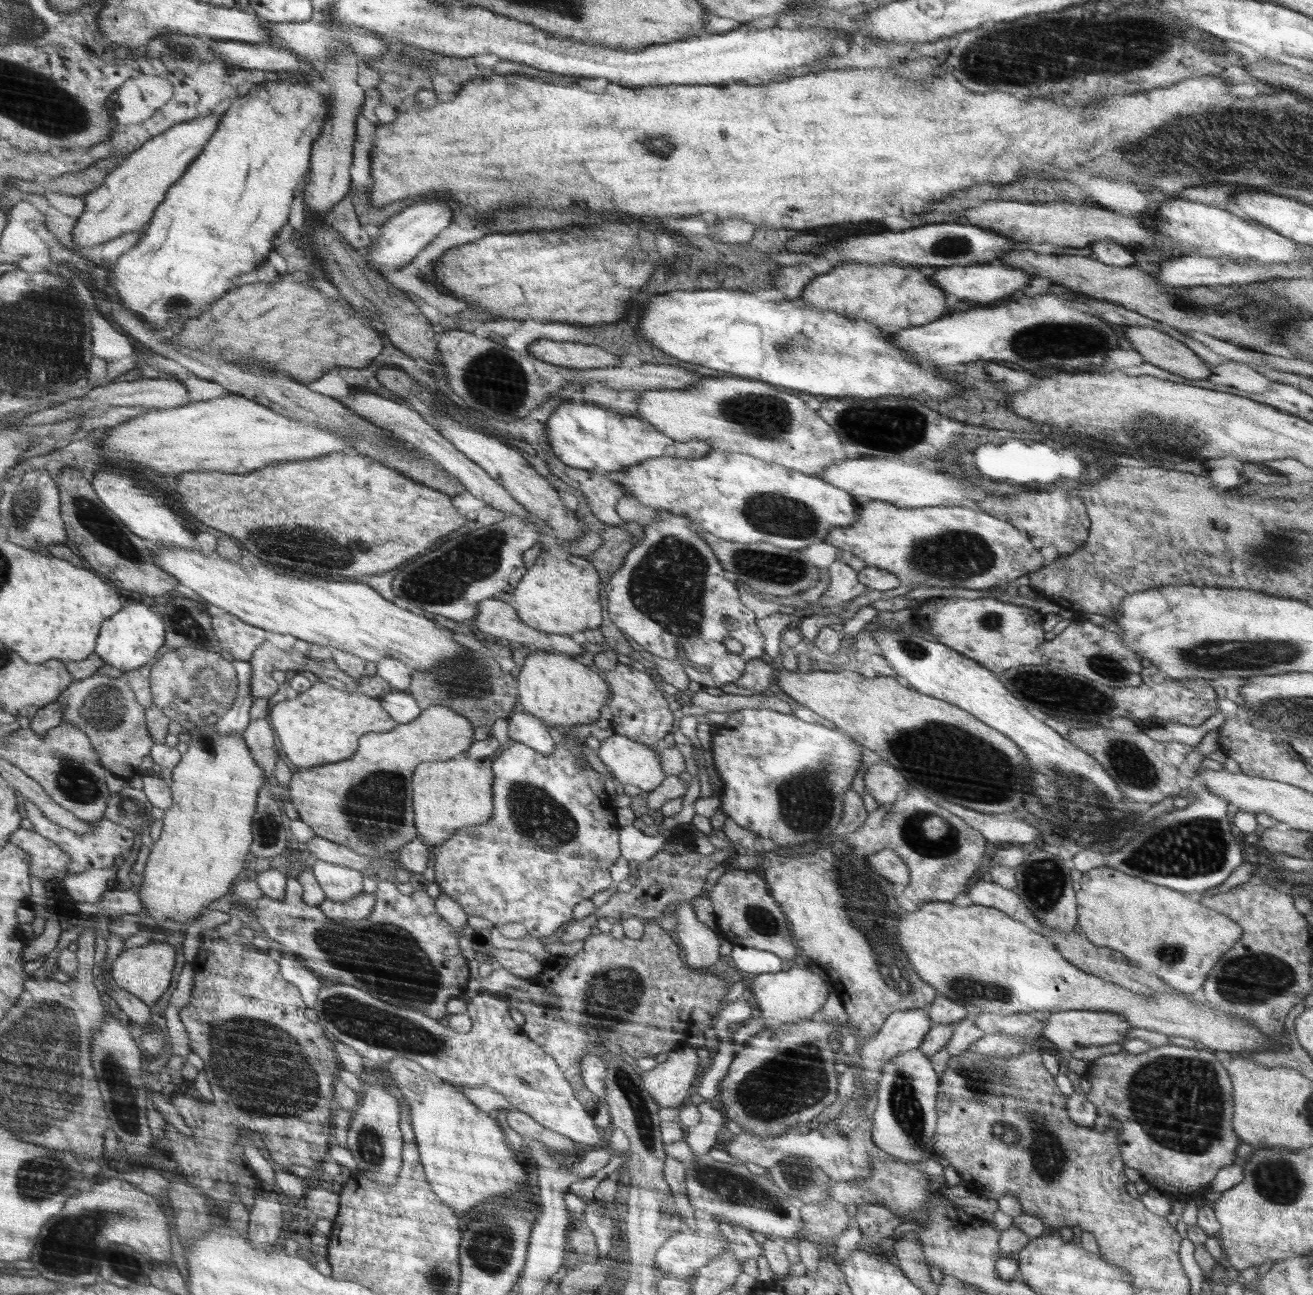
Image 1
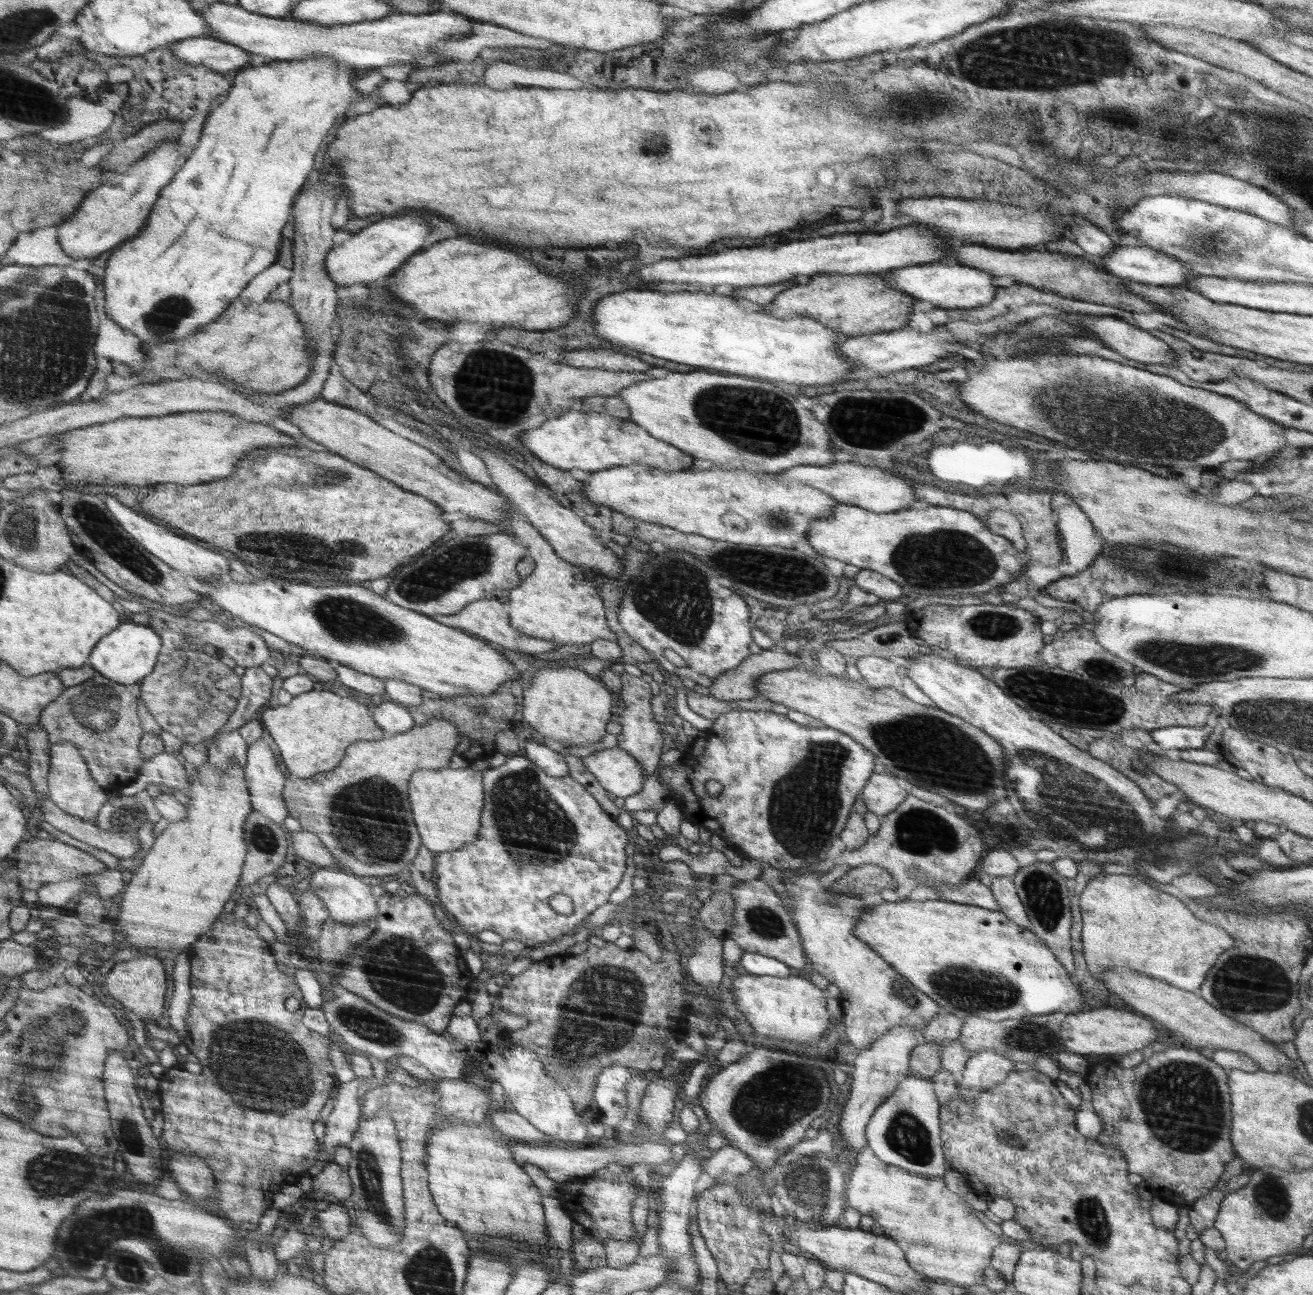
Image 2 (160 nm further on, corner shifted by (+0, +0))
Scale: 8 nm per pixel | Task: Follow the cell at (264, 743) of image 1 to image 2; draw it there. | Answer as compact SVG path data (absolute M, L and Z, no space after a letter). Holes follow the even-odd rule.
M264 739L247 747L244 769L253 810L283 826L284 819L290 815L282 794L287 778L277 767L274 753Z

